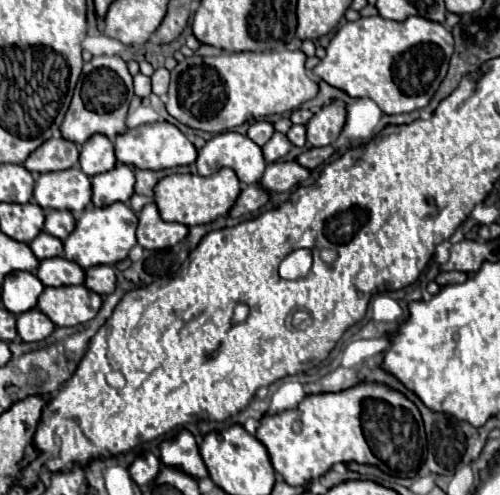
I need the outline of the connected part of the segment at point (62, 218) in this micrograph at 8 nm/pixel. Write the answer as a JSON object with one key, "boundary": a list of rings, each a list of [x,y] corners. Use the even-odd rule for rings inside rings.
{"boundary":[[[49,210],[47,218],[45,218],[45,232],[55,238],[65,240],[65,234],[69,234],[69,230],[73,230],[73,222],[77,222],[77,220],[67,210]]]}

